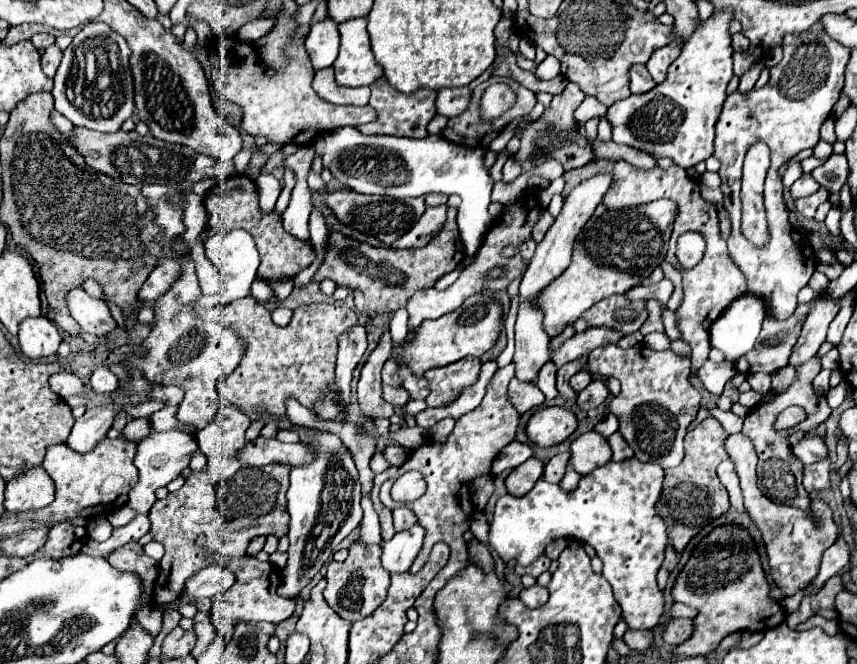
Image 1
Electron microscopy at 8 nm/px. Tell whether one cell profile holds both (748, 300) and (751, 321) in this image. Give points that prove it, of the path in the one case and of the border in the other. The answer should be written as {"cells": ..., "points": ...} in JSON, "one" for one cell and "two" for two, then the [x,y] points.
{"cells":"one","points":[[751,311]]}

